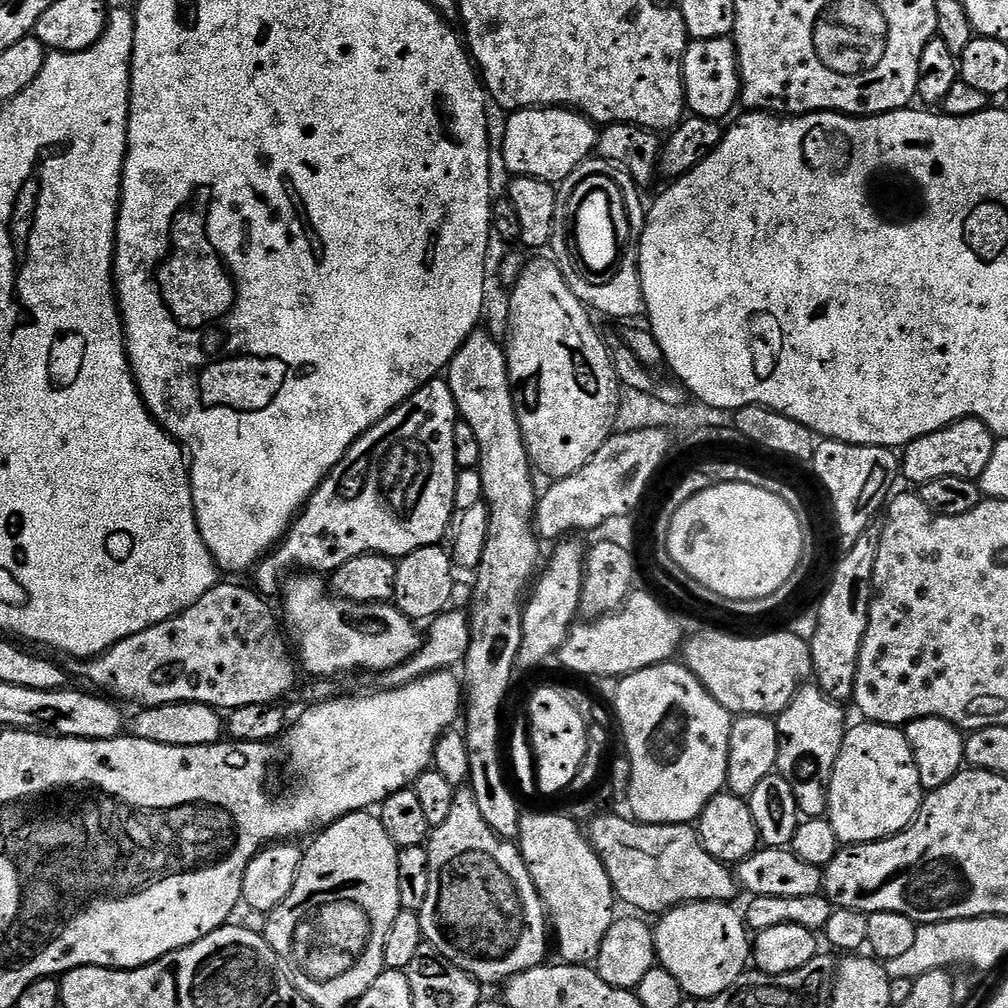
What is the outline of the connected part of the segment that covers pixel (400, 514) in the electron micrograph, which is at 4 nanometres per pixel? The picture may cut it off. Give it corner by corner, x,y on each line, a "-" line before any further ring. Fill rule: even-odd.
437,378
423,384
410,399
399,404
390,414
386,414
386,418
379,420
368,432
362,433
362,435
348,447
348,452
340,459
338,466
334,466
334,470
329,476
316,487
315,494
308,499
308,503
304,505
300,515
292,521
292,526
288,529
287,536
280,541
275,551
260,561
254,572
254,575
256,575
256,584
254,583
255,591
268,598
272,598
272,595
274,595
276,591
277,595
285,583
286,577
284,578
284,575
286,575
291,568
302,568
298,570
303,570
308,574
331,574
340,569
346,562
350,562
350,558
354,558
355,556
365,556
371,552
377,552
380,556
403,558
409,556
414,550
422,550
431,544
440,544
441,541
443,541
443,536
446,535
445,537
447,537
449,535
456,506
454,502
454,486
456,485
458,469
456,459
454,458
454,426
456,425
457,419
458,413
456,411
456,403
454,402
454,394
450,390
448,381
444,378

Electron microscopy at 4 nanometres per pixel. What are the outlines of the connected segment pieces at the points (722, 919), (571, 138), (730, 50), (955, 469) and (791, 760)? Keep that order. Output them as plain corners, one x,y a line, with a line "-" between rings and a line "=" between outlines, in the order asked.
693,900
689,904
678,904
675,908
669,908
667,912
659,917
660,920
654,924
654,937
656,940
656,959
659,967
665,968
670,974
674,974
674,978
678,978
678,986
684,991
685,997
688,998
710,998
714,994
722,994
722,990
726,990
750,964
750,932
744,923
744,917
739,911
732,909
733,905
728,902
719,900
=
559,106
522,108
507,117
504,141
500,152
504,155
504,168
513,177
529,176
559,186
580,164
595,153
598,128
587,116
=
731,39
692,40
689,43
684,55
684,98
691,115
718,121
733,115
732,107
737,107
740,99
740,67
736,61
736,45
=
955,420
934,434
926,434
910,442
902,452
902,476
913,486
930,482
934,478
966,478
979,481
980,475
990,466
997,437
980,420
=
808,682
796,691
786,710
782,710
780,715
775,717
776,729
780,735
776,772
782,778
786,778
786,782
790,782
790,790
794,793
794,802
801,817
820,818
828,811
828,779
832,776
838,750
842,750
846,731
844,712
840,708
843,707
837,701
831,700
815,683

